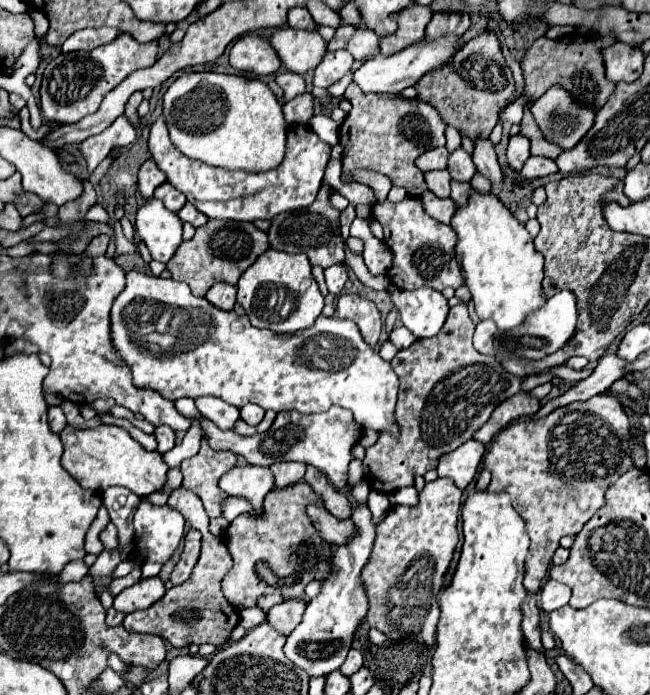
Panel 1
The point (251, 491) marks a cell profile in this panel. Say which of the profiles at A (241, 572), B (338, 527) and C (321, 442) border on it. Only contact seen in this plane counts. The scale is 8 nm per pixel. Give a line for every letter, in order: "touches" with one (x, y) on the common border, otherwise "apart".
A: touches (265, 497)
B: apart
C: touches (257, 465)

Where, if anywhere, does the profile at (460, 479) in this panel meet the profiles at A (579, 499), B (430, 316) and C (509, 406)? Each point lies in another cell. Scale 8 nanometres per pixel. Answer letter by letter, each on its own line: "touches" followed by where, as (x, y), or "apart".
A: touches (483, 454)
B: apart
C: touches (479, 441)

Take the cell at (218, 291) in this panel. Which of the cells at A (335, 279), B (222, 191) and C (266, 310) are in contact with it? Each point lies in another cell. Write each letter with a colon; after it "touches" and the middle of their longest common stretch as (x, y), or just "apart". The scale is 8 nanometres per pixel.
A: apart
B: apart
C: touches (236, 293)

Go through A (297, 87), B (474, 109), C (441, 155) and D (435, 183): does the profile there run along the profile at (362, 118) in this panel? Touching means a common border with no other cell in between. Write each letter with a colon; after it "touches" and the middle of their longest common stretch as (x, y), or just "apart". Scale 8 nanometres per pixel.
A: apart
B: touches (435, 110)
C: touches (422, 153)
D: touches (424, 181)

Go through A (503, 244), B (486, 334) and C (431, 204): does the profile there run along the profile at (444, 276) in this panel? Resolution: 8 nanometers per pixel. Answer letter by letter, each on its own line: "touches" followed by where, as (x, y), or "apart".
A: touches (454, 253)
B: apart
C: touches (430, 215)

